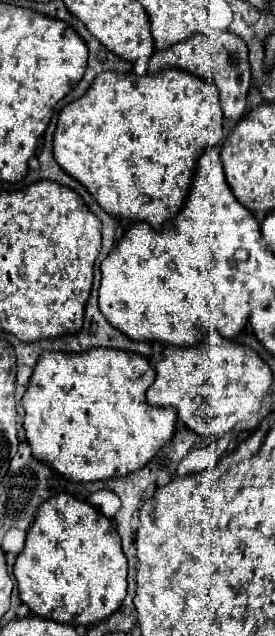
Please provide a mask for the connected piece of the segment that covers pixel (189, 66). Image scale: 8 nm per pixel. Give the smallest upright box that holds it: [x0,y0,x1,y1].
[147,31,253,121]

